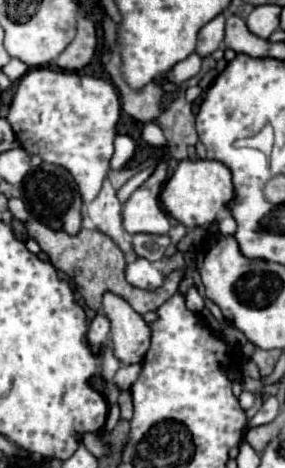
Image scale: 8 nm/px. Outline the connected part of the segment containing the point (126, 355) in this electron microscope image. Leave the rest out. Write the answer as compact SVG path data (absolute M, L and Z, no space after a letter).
M112 292L104 294L102 314L110 320L112 326L110 334L114 356L122 364L140 364L150 346L150 326L138 312L132 310L132 306L124 298Z

